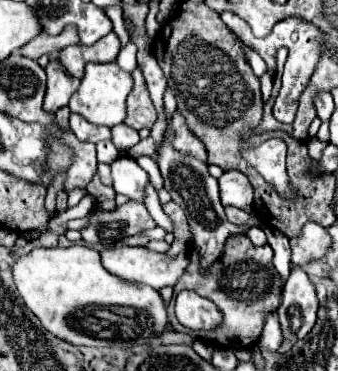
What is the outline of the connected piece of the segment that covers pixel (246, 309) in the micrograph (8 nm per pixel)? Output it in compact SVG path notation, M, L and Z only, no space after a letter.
M244 234L230 236L224 244L220 258L204 270L200 264L198 250L192 248L190 250L190 266L186 268L186 274L182 274L182 278L174 286L173 298L168 305L173 330L180 333L186 331L189 335L199 337L199 333L185 329L174 314L174 294L178 294L182 290L192 290L192 292L212 300L220 308L220 312L224 314L222 326L218 326L216 332L210 332L208 336L202 336L202 338L210 344L220 346L220 348L250 348L262 332L264 316L268 312L274 312L274 308L276 308L276 292L282 290L282 278L272 264L272 256L274 256L274 252L268 244L256 248L248 240L248 236L244 236Z

